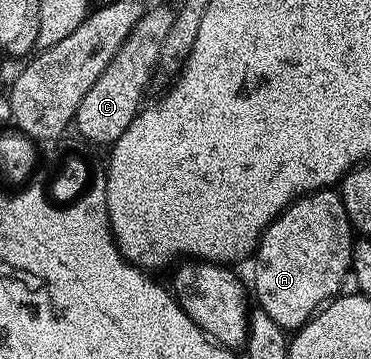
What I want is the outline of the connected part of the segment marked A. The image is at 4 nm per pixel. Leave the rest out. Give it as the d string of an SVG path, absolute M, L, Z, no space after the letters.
M335 188L319 189L308 193L305 197L297 197L291 205L275 217L264 228L264 234L254 250L256 257L256 293L254 289L255 304L278 327L285 331L295 331L302 328L309 319L316 314L316 310L327 305L333 297L345 288L352 268L352 242L354 230L352 222L346 215L346 207L342 203L339 192Z

